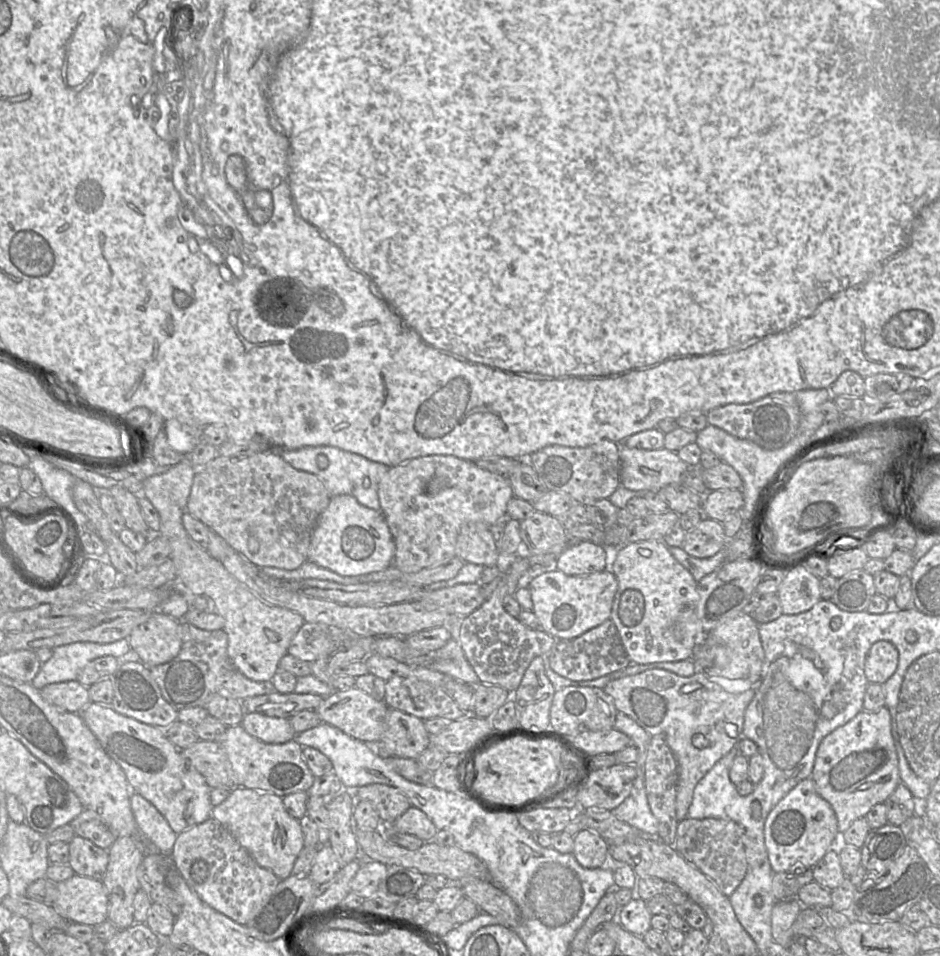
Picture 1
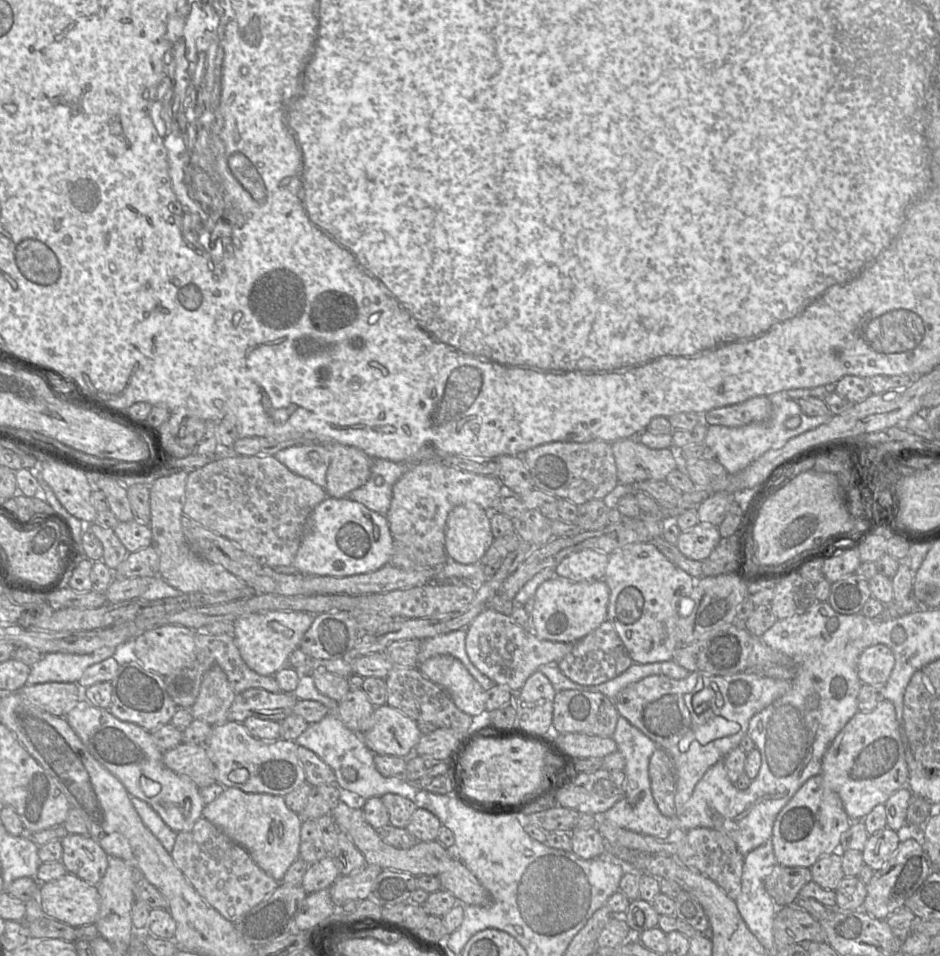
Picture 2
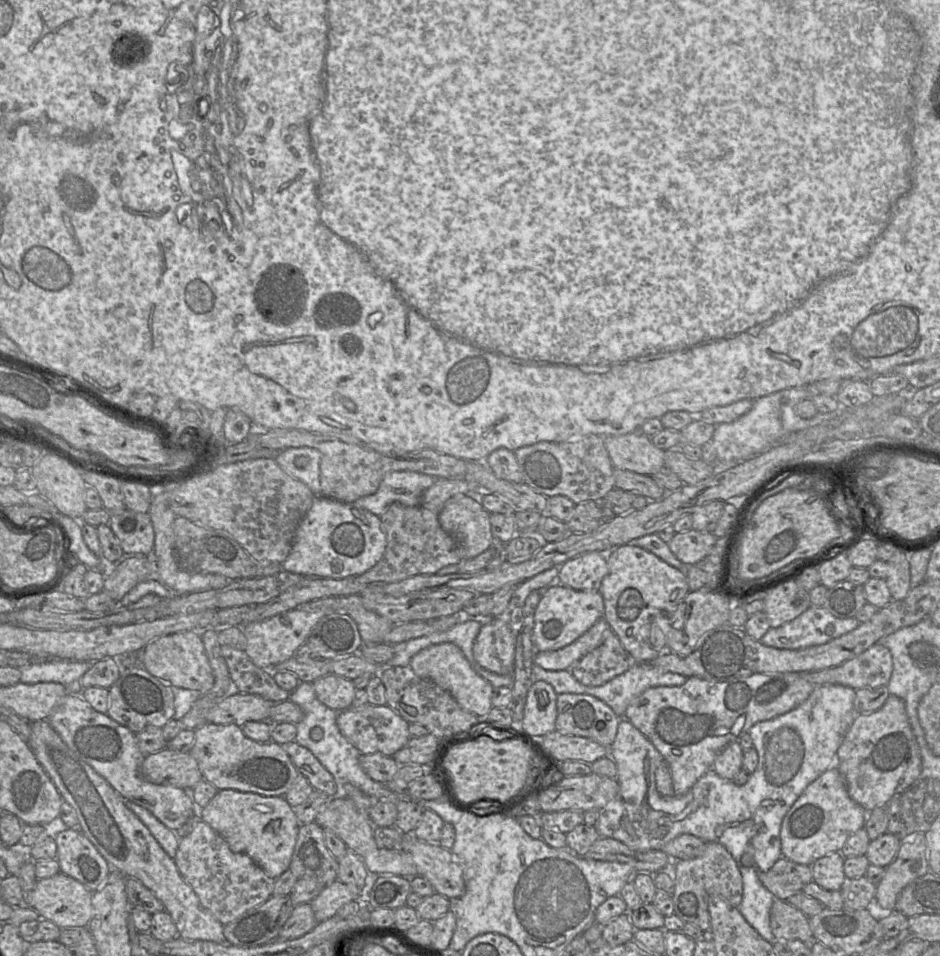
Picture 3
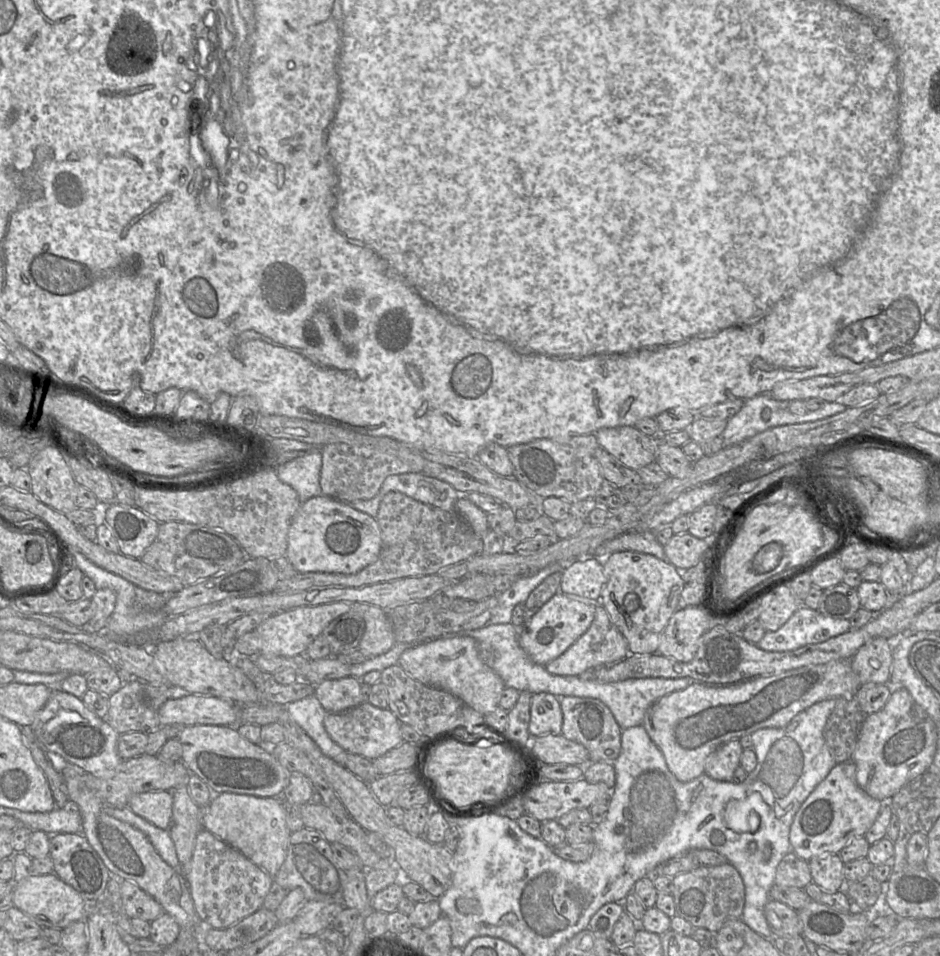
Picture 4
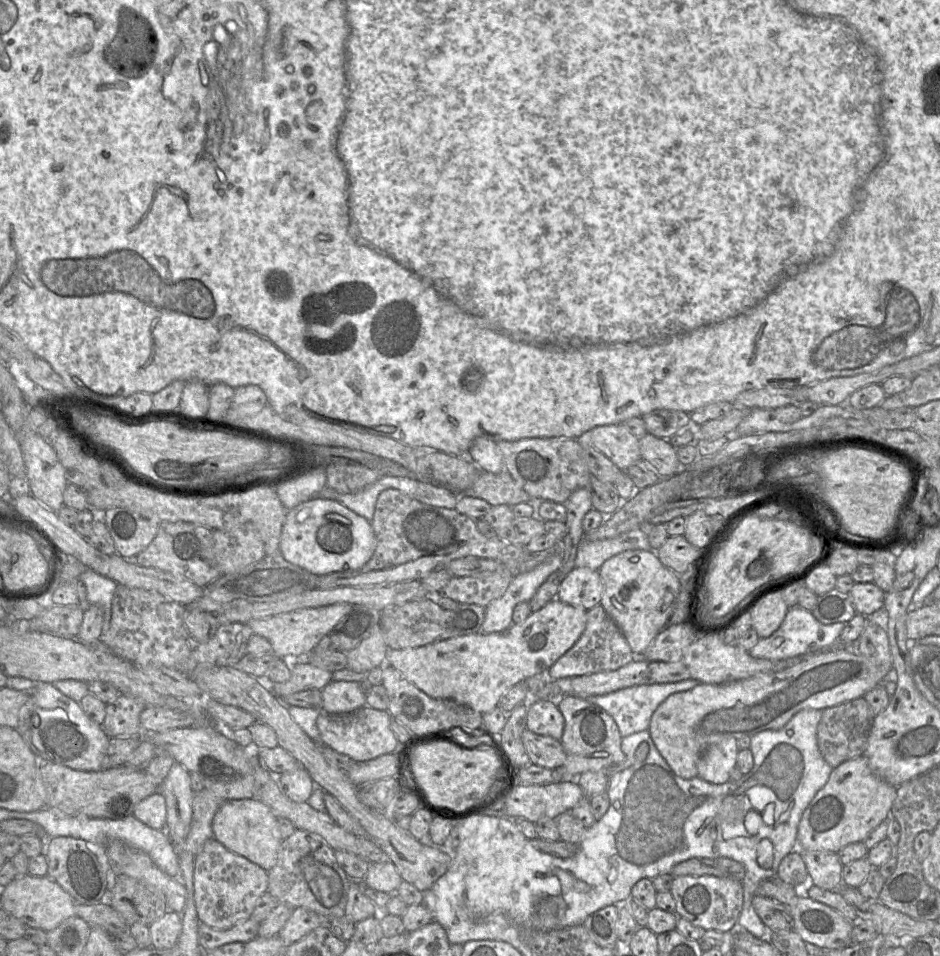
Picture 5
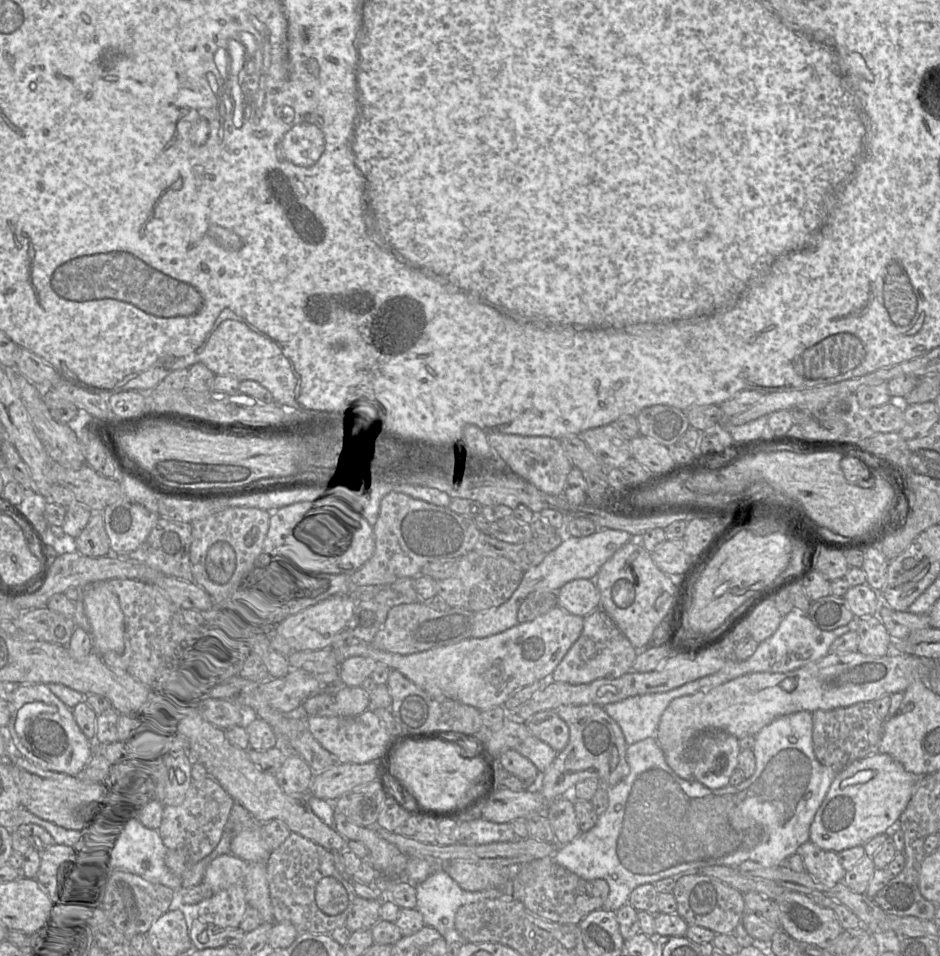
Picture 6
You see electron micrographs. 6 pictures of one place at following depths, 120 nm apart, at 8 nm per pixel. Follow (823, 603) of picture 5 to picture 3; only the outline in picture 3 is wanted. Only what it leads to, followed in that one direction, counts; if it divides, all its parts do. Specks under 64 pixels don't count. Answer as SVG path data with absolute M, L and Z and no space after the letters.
M846 579L828 588L823 607L838 618L849 618L855 617L865 603L864 586Z

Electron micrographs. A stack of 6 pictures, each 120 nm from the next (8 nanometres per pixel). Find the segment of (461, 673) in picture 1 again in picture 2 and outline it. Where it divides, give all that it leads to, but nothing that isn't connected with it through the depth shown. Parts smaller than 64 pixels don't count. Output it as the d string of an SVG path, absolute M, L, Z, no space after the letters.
M461 628L446 634L422 639L417 656L418 665L433 656L451 655L463 663L473 678L486 691L496 684L482 674L469 659L465 648L466 634L466 628Z

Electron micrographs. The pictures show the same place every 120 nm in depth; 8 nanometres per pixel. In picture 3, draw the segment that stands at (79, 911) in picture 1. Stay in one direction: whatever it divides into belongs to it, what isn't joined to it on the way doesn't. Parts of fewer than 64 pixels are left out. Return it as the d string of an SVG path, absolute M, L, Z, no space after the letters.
M60 872L37 881L30 893L30 907L60 929L87 927L93 916L92 894L82 883Z

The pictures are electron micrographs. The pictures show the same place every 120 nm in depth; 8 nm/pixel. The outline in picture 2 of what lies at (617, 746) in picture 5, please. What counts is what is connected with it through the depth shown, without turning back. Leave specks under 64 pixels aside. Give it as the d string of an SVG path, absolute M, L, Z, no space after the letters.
M561 690L555 694L552 718L555 733L579 733L612 737L618 717L619 713L614 702L600 692Z

